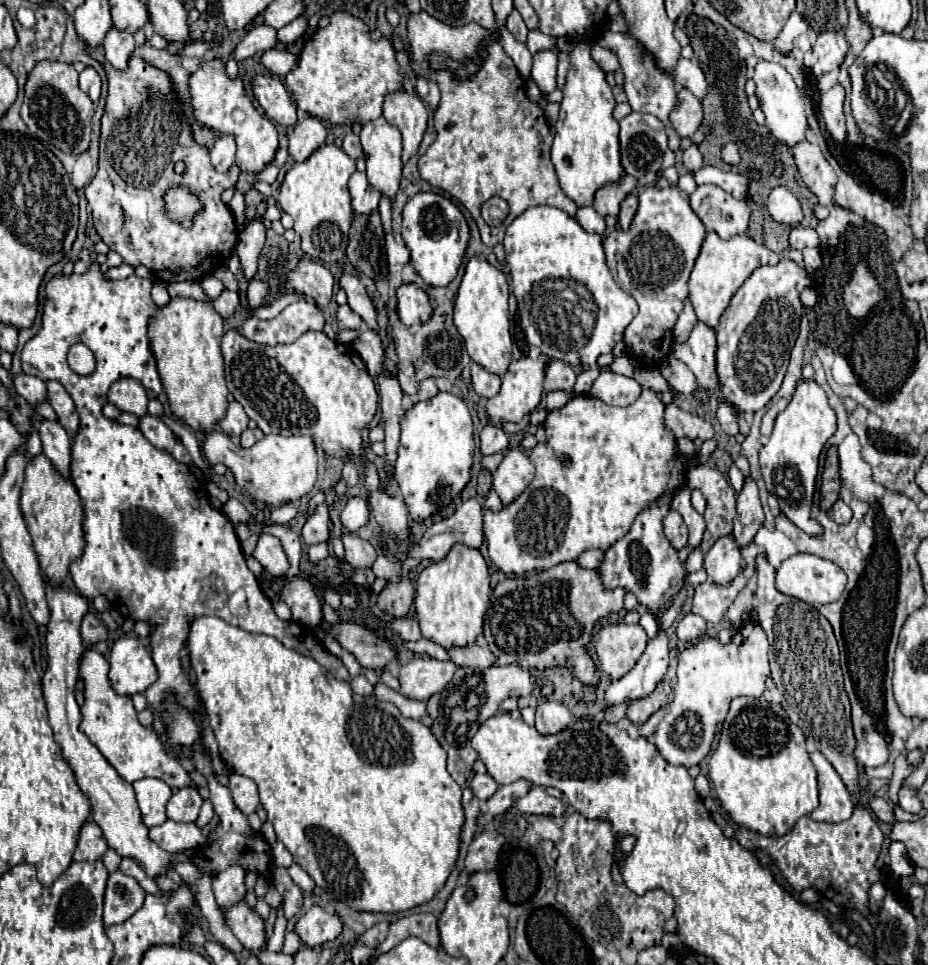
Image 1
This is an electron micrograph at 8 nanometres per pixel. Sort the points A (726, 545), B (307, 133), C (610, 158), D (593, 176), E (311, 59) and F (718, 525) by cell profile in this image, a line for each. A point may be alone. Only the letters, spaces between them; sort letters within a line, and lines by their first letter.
A
B
C D
E
F

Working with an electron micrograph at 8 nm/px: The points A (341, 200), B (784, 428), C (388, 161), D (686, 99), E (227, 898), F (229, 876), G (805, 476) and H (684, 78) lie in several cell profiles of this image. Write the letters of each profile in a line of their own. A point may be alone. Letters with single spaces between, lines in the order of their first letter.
A
B G
C
D
E F
H

